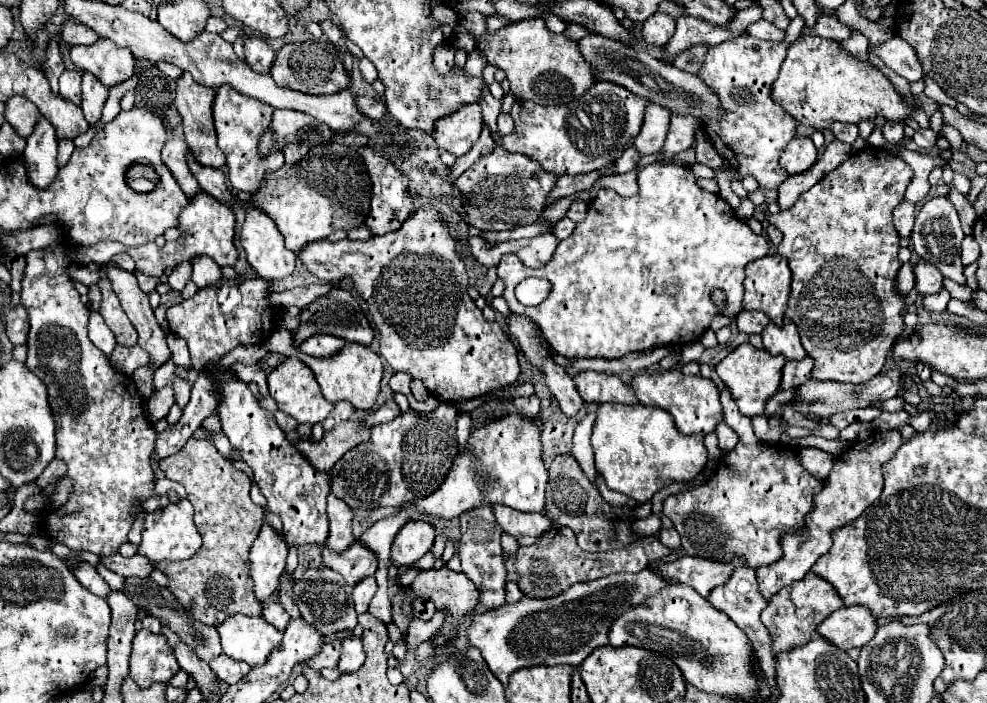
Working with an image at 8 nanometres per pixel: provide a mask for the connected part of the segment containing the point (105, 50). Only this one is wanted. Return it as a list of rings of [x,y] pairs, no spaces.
[[[102,38],[90,46],[72,46],[70,60],[78,70],[94,74],[108,88],[126,82],[134,74],[132,52]]]

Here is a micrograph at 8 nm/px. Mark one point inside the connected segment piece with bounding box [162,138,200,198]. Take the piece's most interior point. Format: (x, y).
(174, 152)

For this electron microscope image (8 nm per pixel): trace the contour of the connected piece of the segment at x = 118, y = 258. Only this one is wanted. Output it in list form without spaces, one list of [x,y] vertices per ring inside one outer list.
[[[122,252],[122,254],[116,254],[114,258],[112,258],[112,262],[116,264],[116,266],[120,266],[122,270],[126,270],[126,272],[134,272],[136,270],[136,266],[134,266],[134,260],[126,254],[126,252]]]

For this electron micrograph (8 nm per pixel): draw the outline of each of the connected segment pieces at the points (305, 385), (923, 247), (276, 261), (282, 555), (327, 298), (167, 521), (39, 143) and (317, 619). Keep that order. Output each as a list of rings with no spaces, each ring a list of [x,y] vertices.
[[[286,358],[278,368],[274,368],[268,374],[268,388],[270,388],[270,396],[278,402],[278,408],[282,412],[286,412],[288,416],[292,416],[298,424],[302,424],[302,422],[318,424],[326,416],[330,416],[330,412],[334,408],[334,404],[322,396],[322,390],[318,386],[314,374],[300,358]]]
[[[946,196],[940,198],[932,198],[928,202],[922,204],[916,222],[914,222],[914,230],[912,230],[912,246],[916,250],[916,254],[924,260],[930,260],[930,264],[934,264],[942,276],[956,280],[958,284],[966,284],[966,278],[962,274],[962,262],[960,262],[960,244],[962,244],[964,232],[960,226],[960,218],[956,208],[952,206],[952,202]]]
[[[254,206],[246,208],[246,222],[244,222],[242,232],[240,232],[240,242],[242,242],[242,246],[244,246],[248,264],[250,264],[260,276],[264,276],[266,280],[278,282],[278,280],[284,280],[286,276],[292,274],[294,262],[296,262],[296,254],[290,252],[290,250],[284,246],[284,236],[282,236],[280,230],[276,228],[276,224],[270,220],[270,216],[268,216],[266,212],[262,212],[260,208],[254,208]]]
[[[264,524],[250,548],[250,576],[254,580],[254,596],[264,602],[280,584],[280,574],[286,568],[286,542]]]
[[[342,288],[330,290],[328,294],[316,298],[308,308],[304,308],[302,318],[300,318],[300,326],[294,332],[294,340],[296,340],[296,344],[300,344],[302,340],[306,340],[314,334],[332,334],[332,336],[338,336],[346,342],[358,342],[364,346],[370,346],[370,342],[374,338],[372,326],[370,326],[366,314],[362,312],[358,300],[348,290],[342,290]]]
[[[180,500],[180,504],[168,504],[156,512],[146,512],[138,554],[150,558],[152,562],[188,560],[200,550],[200,546],[202,538],[194,526],[194,508],[188,500]]]
[[[40,118],[32,136],[26,138],[22,160],[26,162],[28,180],[32,182],[32,186],[44,190],[56,178],[56,140],[54,128],[46,118]]]
[[[310,568],[304,572],[302,580],[294,582],[294,600],[300,608],[300,616],[312,624],[314,628],[318,628],[318,632],[322,632],[324,636],[334,634],[338,630],[344,628],[354,628],[356,622],[356,610],[354,610],[354,602],[350,600],[352,596],[352,588],[342,580],[342,576],[330,568]]]

